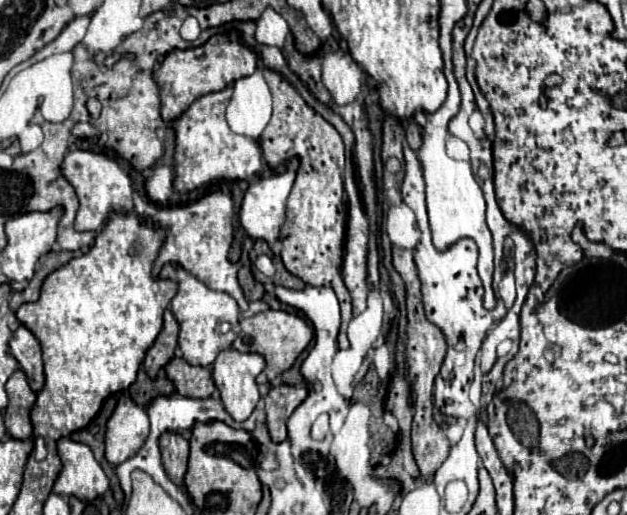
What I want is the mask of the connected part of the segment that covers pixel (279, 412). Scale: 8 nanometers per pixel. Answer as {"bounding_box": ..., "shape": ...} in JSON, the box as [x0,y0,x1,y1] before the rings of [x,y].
{"bounding_box":[264,384,308,442],"shape":[[[288,384],[274,386],[268,392],[264,402],[266,402],[266,422],[272,442],[286,440],[286,420],[306,396],[308,390],[304,386],[288,386]]]}

